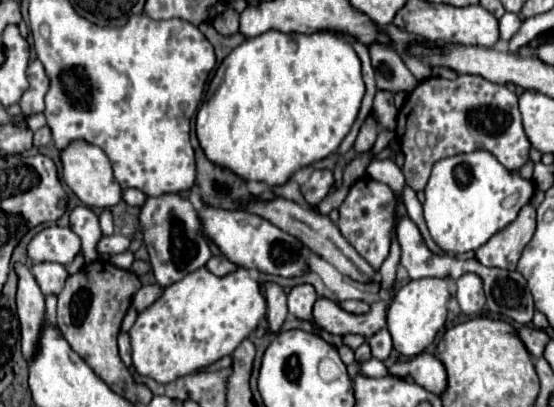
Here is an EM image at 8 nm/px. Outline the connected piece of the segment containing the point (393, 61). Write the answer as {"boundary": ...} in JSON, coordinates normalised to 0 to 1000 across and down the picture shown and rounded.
{"boundary":[[[668,113],[668,143],[679,177],[679,216],[715,226],[744,226],[755,206],[747,182],[733,167],[722,133],[700,113]]]}

